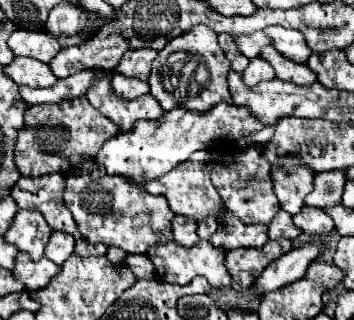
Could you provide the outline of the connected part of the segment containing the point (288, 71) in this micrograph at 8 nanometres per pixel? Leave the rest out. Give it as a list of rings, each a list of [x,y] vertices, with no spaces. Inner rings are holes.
[[[272,45],[264,47],[260,51],[260,57],[274,67],[276,77],[282,81],[290,81],[296,85],[312,85],[316,81],[316,75],[312,75],[308,65],[300,65],[300,63],[292,63],[290,59],[284,59],[284,55],[280,55]]]

